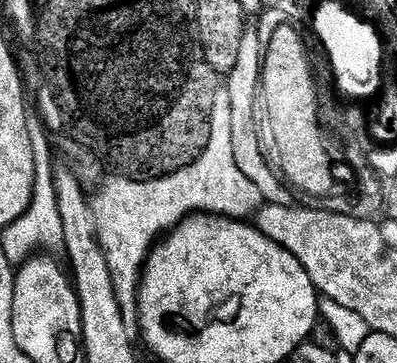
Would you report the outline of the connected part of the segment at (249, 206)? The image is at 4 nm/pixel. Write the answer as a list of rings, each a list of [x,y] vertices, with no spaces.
[[[220,85],[212,103],[209,141],[201,155],[188,168],[153,181],[155,203],[153,207],[163,208],[168,218],[166,230],[175,228],[179,222],[195,213],[211,213],[231,219],[246,219],[263,205],[263,199],[256,185],[236,166],[232,148],[231,101],[227,86]]]

